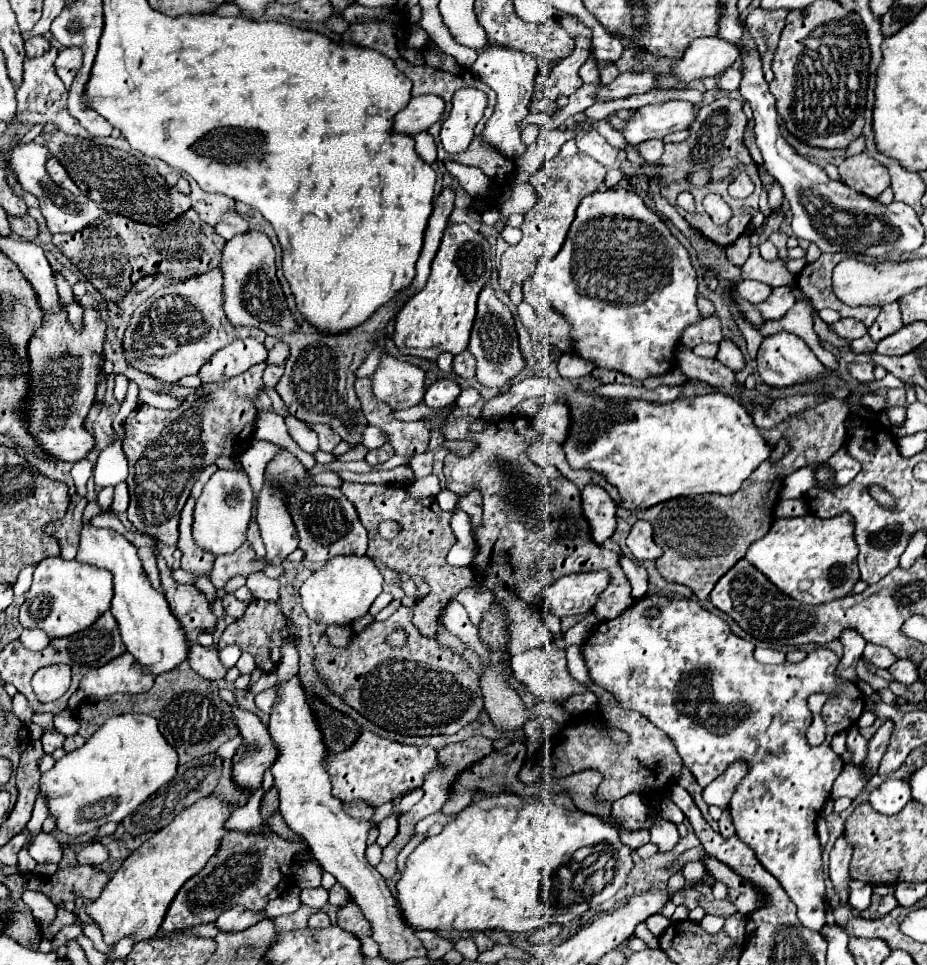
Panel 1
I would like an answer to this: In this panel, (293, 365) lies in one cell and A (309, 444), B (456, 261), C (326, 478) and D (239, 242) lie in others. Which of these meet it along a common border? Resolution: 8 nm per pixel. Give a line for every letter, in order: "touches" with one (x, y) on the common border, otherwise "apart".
A: touches (300, 419)
B: touches (401, 307)
C: apart
D: touches (287, 334)

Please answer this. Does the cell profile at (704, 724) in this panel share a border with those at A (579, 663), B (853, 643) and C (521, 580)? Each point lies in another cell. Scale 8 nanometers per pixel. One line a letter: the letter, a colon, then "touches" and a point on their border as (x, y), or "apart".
A: touches (586, 666)
B: touches (839, 675)
C: touches (619, 614)

